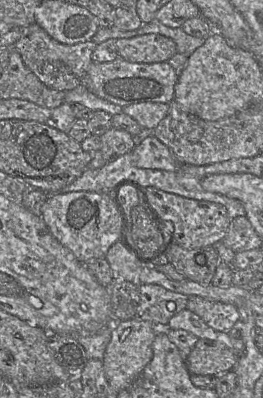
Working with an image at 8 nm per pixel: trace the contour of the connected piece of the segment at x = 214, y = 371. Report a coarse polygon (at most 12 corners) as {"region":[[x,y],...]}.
{"region":[[199,339],[185,359],[190,374],[216,377],[236,362],[232,347]]}

